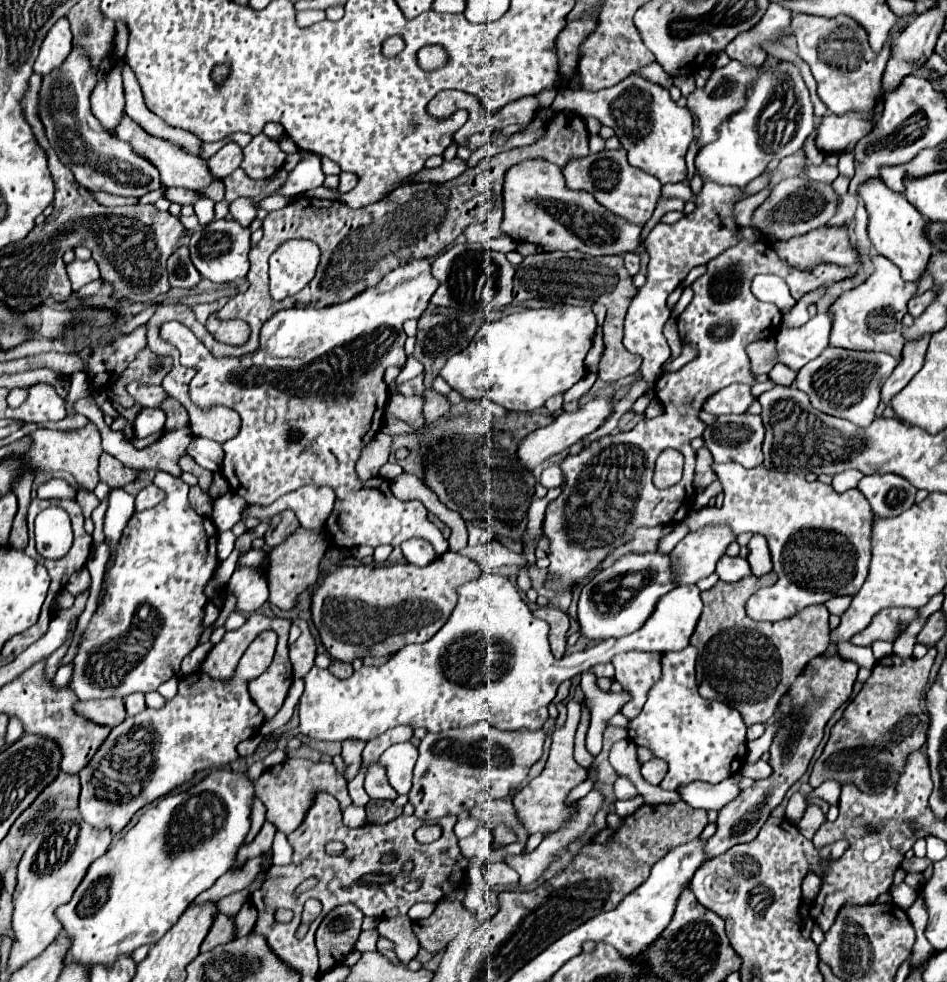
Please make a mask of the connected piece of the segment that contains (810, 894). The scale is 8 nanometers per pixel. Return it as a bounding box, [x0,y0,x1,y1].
[802,874,820,904]

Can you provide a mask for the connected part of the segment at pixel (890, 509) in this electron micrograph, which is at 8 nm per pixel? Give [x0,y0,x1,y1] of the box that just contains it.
[858,474,916,516]

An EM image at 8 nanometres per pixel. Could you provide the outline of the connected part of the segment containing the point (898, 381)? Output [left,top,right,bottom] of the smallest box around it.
[882,335,930,402]

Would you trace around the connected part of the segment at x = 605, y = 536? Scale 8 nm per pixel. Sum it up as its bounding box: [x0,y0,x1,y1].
[542,240,854,594]

